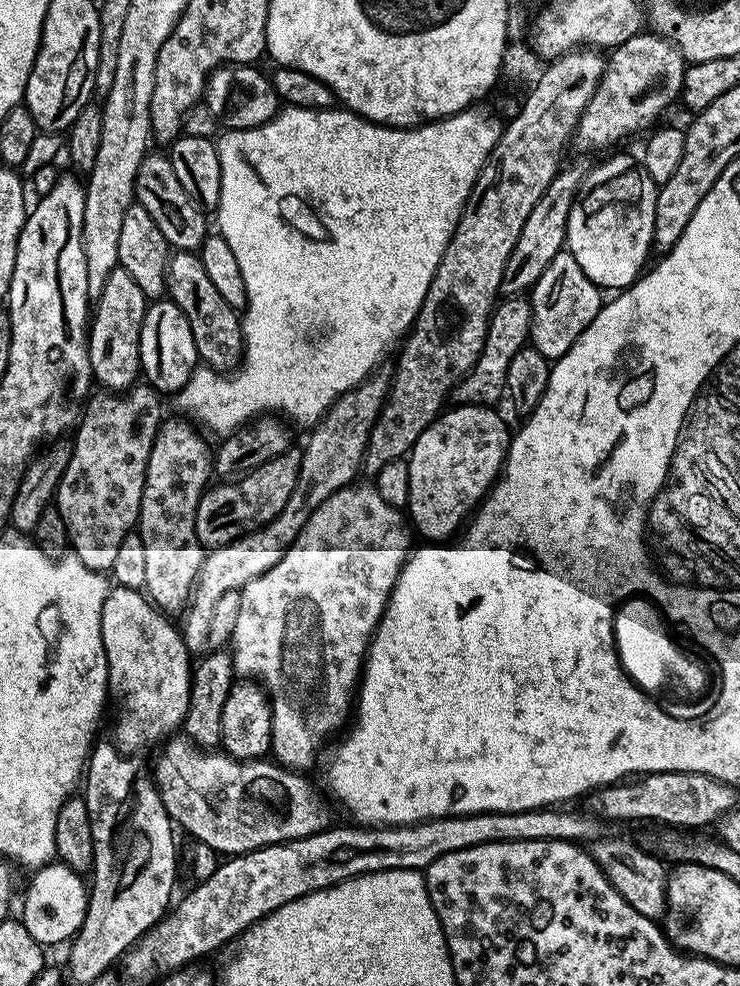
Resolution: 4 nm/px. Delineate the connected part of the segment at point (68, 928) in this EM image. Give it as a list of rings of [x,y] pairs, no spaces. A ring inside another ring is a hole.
[[[59,862],[46,864],[31,876],[33,878],[24,896],[20,914],[21,923],[24,923],[30,936],[41,946],[69,941],[80,929],[88,906],[88,888],[85,881],[84,884],[82,882],[83,877],[68,865]]]

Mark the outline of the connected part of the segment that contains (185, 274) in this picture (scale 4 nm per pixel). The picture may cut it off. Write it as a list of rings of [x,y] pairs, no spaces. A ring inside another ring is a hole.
[[[173,251],[168,262],[166,290],[169,297],[186,314],[190,323],[197,357],[201,363],[216,371],[228,372],[239,365],[243,336],[237,309],[229,306],[214,283],[210,281],[206,266],[202,266],[195,251]]]

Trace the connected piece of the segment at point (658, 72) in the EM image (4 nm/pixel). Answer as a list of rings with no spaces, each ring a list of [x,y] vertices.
[[[641,32],[613,49],[607,57],[594,97],[587,103],[572,134],[571,151],[586,154],[602,150],[648,127],[674,98],[677,99],[685,69],[684,56],[671,40],[653,32]]]

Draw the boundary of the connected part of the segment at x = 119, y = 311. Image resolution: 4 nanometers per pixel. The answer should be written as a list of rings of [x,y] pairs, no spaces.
[[[117,266],[106,278],[106,286],[95,301],[88,330],[88,357],[92,367],[92,379],[101,389],[123,392],[137,383],[140,370],[140,335],[144,311],[149,297],[142,294],[138,282],[130,278],[125,268]]]

